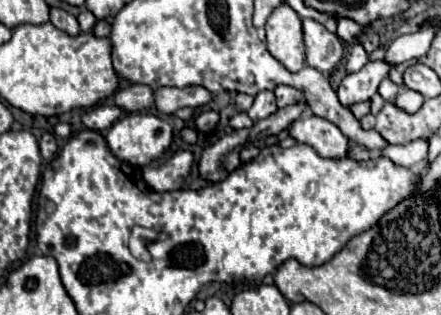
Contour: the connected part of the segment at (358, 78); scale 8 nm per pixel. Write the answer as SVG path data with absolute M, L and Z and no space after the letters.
M385 59L369 61L359 73L343 77L341 87L337 91L339 103L343 107L351 107L355 103L371 99L371 95L377 93L377 87L379 87L381 79L387 77L389 69L391 69L391 65Z

